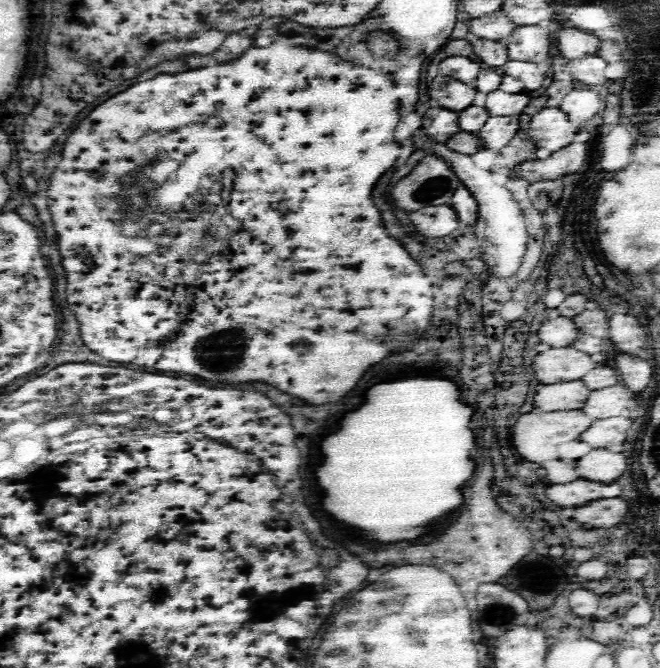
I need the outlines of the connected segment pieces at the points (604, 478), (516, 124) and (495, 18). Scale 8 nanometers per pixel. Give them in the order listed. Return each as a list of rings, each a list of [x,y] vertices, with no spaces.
[[[598,448],[578,458],[576,474],[578,478],[596,480],[596,482],[614,482],[626,468],[626,460],[622,454],[608,452],[606,448]]]
[[[494,116],[482,130],[478,130],[478,138],[482,140],[482,146],[486,150],[498,152],[500,148],[508,146],[508,142],[518,134],[518,130],[520,130],[520,116]]]
[[[498,10],[486,18],[470,20],[466,26],[468,26],[468,32],[474,34],[476,38],[492,40],[492,42],[506,42],[510,34],[516,30],[516,24],[508,20],[504,10]]]

